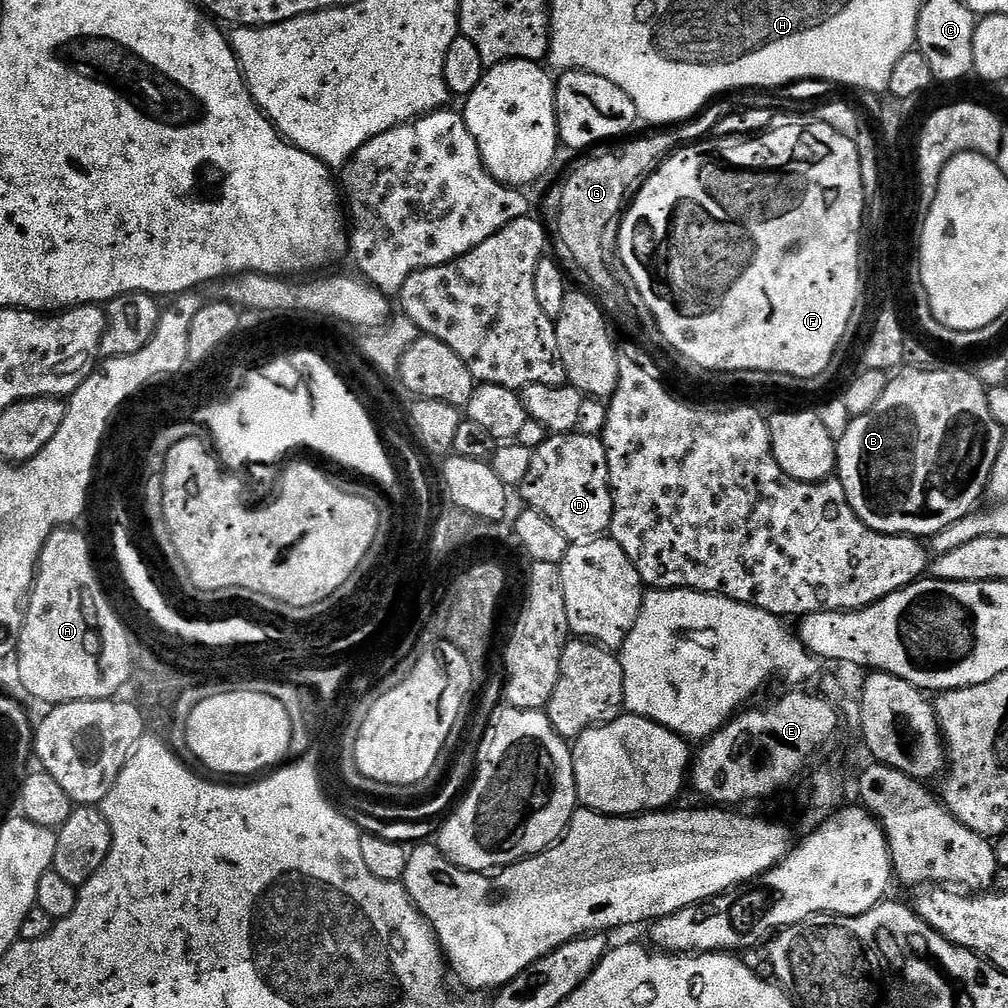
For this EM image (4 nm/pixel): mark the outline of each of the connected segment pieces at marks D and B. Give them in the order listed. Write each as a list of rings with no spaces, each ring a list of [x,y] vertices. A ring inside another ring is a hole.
[[[552,434],[532,453],[532,469],[520,483],[518,495],[527,507],[538,510],[570,542],[603,537],[612,526],[612,487],[603,439],[581,434]]]
[[[936,367],[897,371],[889,379],[882,398],[878,398],[878,406],[870,414],[849,419],[846,434],[836,441],[835,475],[846,490],[854,514],[866,526],[887,536],[930,538],[938,530],[946,530],[950,522],[973,515],[980,495],[987,493],[988,479],[1006,438],[1005,428],[994,422],[994,414],[990,414],[988,389],[975,371]]]

